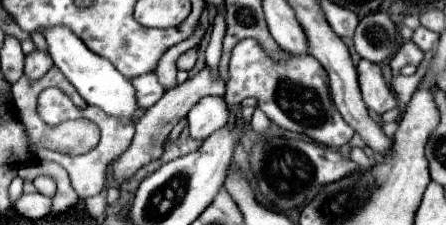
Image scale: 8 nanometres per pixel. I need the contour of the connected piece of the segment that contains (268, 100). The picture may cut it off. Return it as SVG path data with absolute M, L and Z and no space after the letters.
M249 38L233 48L229 76L224 96L229 106L237 106L247 96L255 96L259 100L257 106L267 114L271 122L285 130L307 134L319 144L333 148L347 144L355 134L355 130L335 108L329 90L329 76L313 56L291 56L291 60L279 66L263 52L255 40Z

